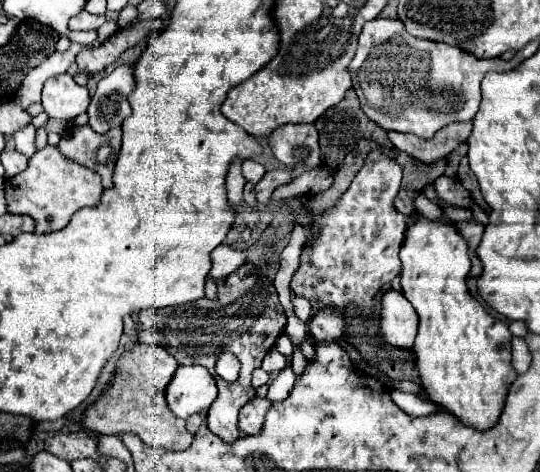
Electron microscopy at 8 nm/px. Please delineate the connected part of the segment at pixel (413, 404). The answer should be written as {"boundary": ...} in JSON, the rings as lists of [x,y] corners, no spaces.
{"boundary":[[[391,391],[391,399],[393,403],[403,409],[407,415],[411,417],[427,417],[431,413],[439,413],[443,411],[443,407],[435,405],[429,399],[421,399],[417,395],[409,395],[409,393],[401,393],[401,391]]]}

